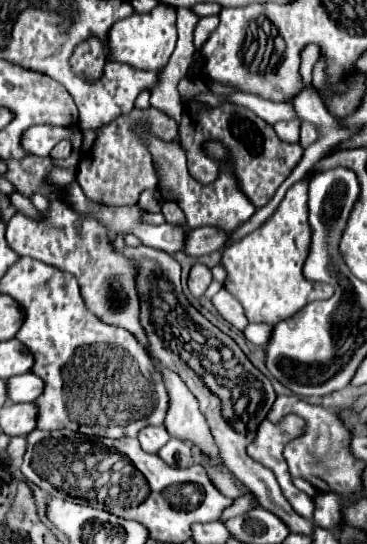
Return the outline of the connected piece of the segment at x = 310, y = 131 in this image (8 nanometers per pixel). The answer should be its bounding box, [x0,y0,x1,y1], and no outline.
[299,121,320,148]

